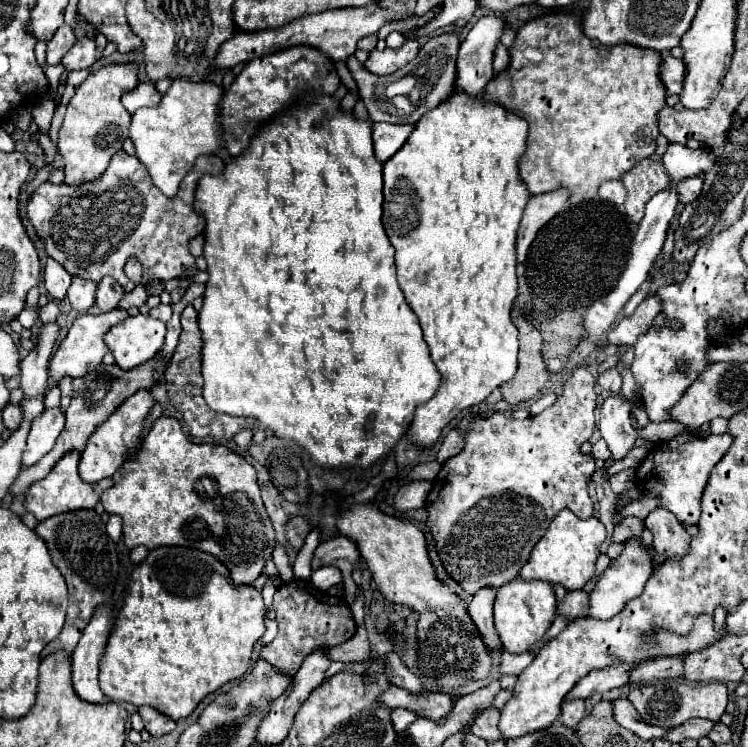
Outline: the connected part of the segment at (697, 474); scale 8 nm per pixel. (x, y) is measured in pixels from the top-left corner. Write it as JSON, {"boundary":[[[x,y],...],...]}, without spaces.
{"boundary":[[[690,434],[676,436],[670,442],[658,444],[650,450],[646,460],[638,468],[638,484],[642,490],[654,490],[662,498],[662,506],[670,510],[680,522],[686,524],[698,524],[700,520],[700,498],[706,488],[708,476],[712,468],[720,462],[720,458],[726,454],[726,450],[732,444],[732,436],[720,434],[720,436],[708,436],[708,438],[690,438]]]}

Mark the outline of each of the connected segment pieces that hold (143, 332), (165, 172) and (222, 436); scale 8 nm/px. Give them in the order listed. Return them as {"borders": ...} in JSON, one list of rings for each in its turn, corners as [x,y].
{"borders":[[[[138,314],[110,328],[106,344],[120,368],[132,370],[146,360],[154,358],[162,348],[166,336],[166,324],[150,316]]],[[[172,80],[158,108],[140,108],[132,114],[130,138],[136,146],[136,156],[148,168],[152,182],[166,196],[176,196],[182,178],[190,172],[198,156],[212,156],[224,150],[220,110],[222,88],[216,84],[186,84],[184,80]]],[[[190,304],[184,312],[182,312],[182,334],[180,334],[180,344],[174,350],[174,356],[166,368],[164,380],[166,380],[166,388],[168,388],[168,396],[170,402],[176,410],[182,412],[182,418],[190,430],[192,436],[196,438],[212,438],[218,442],[228,442],[234,438],[236,432],[248,428],[248,422],[242,418],[232,418],[226,414],[218,414],[212,408],[208,408],[208,404],[204,402],[202,396],[202,372],[200,372],[200,354],[202,354],[202,332],[198,328],[198,312],[194,310],[194,306]]]]}

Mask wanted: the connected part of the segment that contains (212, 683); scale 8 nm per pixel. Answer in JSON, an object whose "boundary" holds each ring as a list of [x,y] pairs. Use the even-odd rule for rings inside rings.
{"boundary":[[[184,546],[150,550],[148,558],[130,576],[124,604],[118,610],[106,654],[100,662],[100,688],[112,702],[146,704],[172,720],[184,720],[208,694],[246,674],[252,648],[264,630],[260,590],[248,584],[234,584],[228,568],[216,556]]]}

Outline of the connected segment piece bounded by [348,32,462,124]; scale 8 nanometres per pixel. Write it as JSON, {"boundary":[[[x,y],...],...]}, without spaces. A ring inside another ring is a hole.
{"boundary":[[[446,32],[436,38],[430,38],[424,46],[422,52],[418,54],[418,60],[412,60],[406,64],[406,68],[400,68],[398,72],[390,76],[374,76],[366,72],[366,68],[352,56],[350,58],[350,72],[360,88],[360,96],[364,96],[364,104],[368,108],[368,114],[374,122],[390,122],[390,124],[416,124],[422,114],[428,110],[436,108],[442,100],[452,96],[456,88],[456,58],[460,50],[460,34],[458,32]],[[406,78],[406,80],[404,80]],[[404,80],[408,94],[398,94],[392,96],[392,88],[388,88],[392,82]],[[364,90],[364,92],[362,92]]]}

